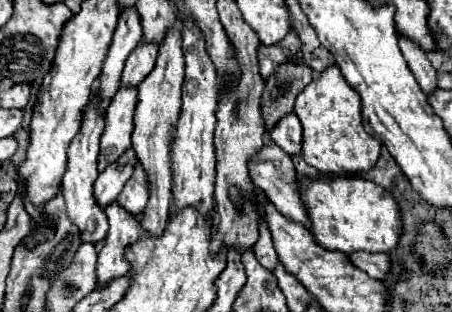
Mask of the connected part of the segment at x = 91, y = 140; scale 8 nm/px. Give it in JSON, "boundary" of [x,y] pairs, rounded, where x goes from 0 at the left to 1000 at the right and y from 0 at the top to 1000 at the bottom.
{"boundary":[[[204,314],[199,333],[190,340],[190,359],[181,372],[181,410],[177,429],[159,449],[150,474],[150,545],[137,577],[137,615],[146,641],[146,679],[155,712],[177,737],[177,769],[217,782],[235,763],[239,744],[239,699],[230,667],[217,660],[208,635],[208,577],[217,571],[217,481],[221,481],[221,429],[230,423],[230,372],[217,359],[217,321]]]}

